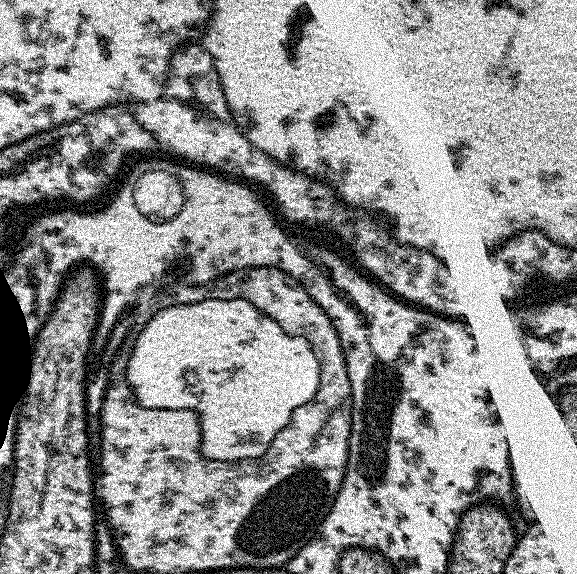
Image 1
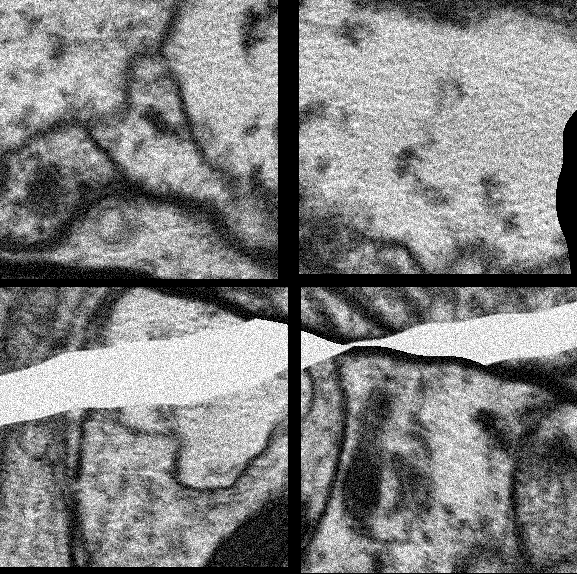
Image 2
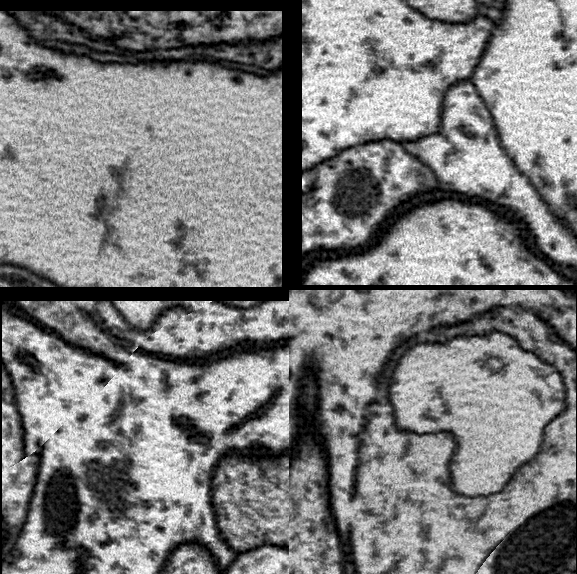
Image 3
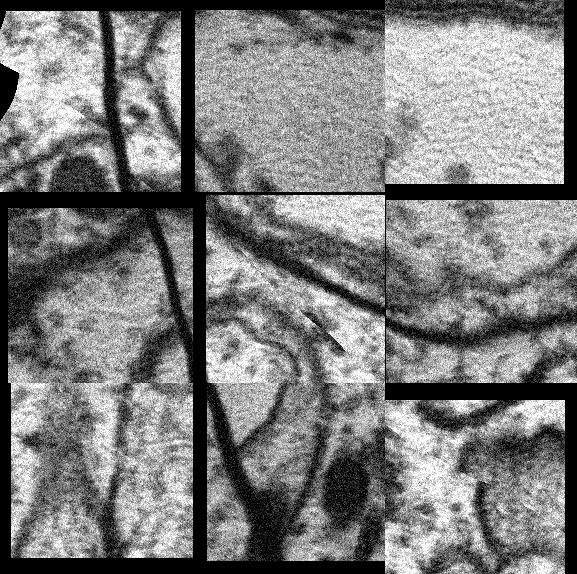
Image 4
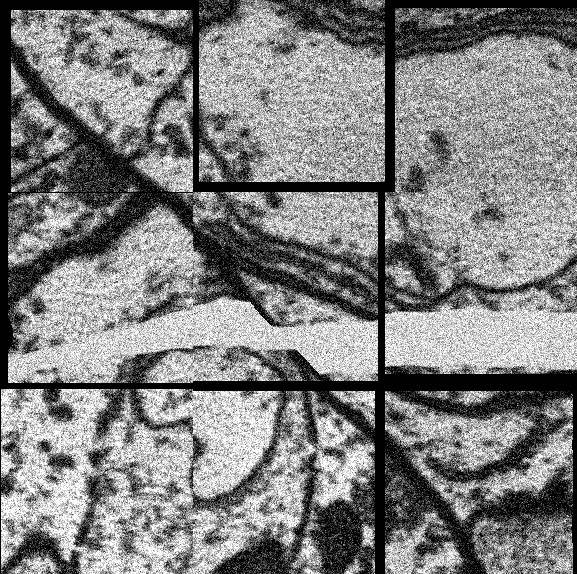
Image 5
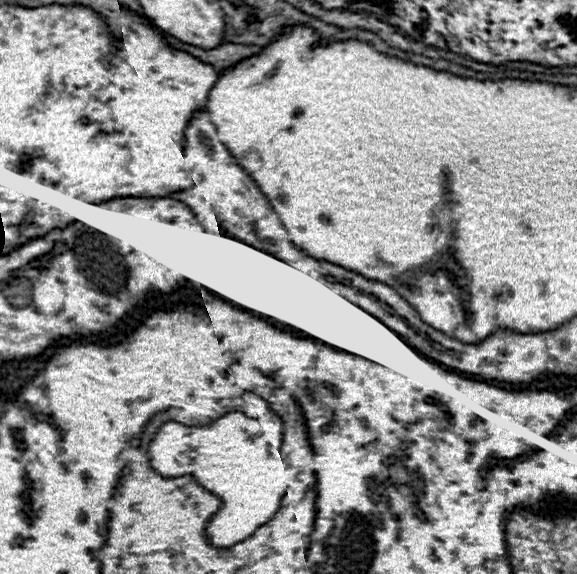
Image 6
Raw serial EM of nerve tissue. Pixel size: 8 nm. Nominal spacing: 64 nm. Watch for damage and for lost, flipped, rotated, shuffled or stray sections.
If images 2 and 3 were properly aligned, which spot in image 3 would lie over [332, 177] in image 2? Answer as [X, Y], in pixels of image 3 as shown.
[24, 219]

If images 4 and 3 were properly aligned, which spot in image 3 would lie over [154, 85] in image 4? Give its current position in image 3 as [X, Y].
[484, 104]

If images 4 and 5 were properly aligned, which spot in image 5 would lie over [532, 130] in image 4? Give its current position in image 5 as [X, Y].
[563, 157]

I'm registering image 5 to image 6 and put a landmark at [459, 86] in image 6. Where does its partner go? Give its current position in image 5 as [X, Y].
[432, 72]

